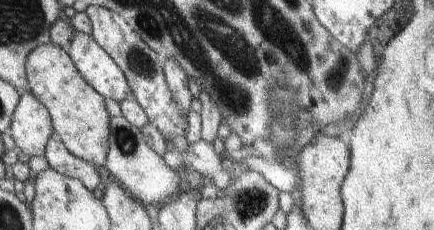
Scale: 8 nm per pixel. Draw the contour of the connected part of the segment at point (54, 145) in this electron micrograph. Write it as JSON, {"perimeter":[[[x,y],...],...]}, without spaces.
{"perimeter":[[[56,136],[50,138],[46,145],[45,157],[49,168],[61,175],[79,179],[89,191],[95,191],[101,183],[101,177],[93,164],[69,153],[61,140]]]}

